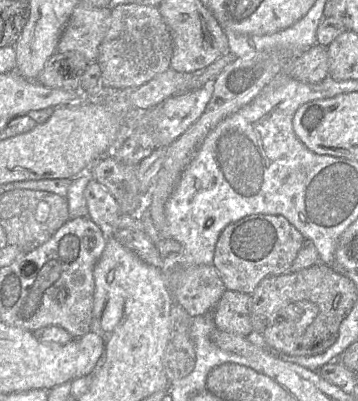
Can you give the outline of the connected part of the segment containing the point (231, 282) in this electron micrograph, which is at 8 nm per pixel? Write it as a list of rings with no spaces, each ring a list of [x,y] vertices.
[[[252,214],[226,226],[213,257],[226,290],[252,294],[267,276],[288,272],[305,238],[281,215]]]

